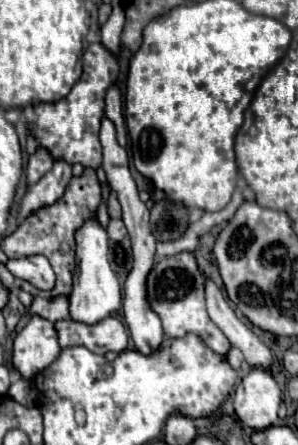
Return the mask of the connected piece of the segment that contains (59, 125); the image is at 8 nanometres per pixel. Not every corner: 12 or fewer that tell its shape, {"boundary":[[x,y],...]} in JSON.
{"boundary":[[103,44],[29,124],[55,160],[101,166],[99,122],[119,64]]}

